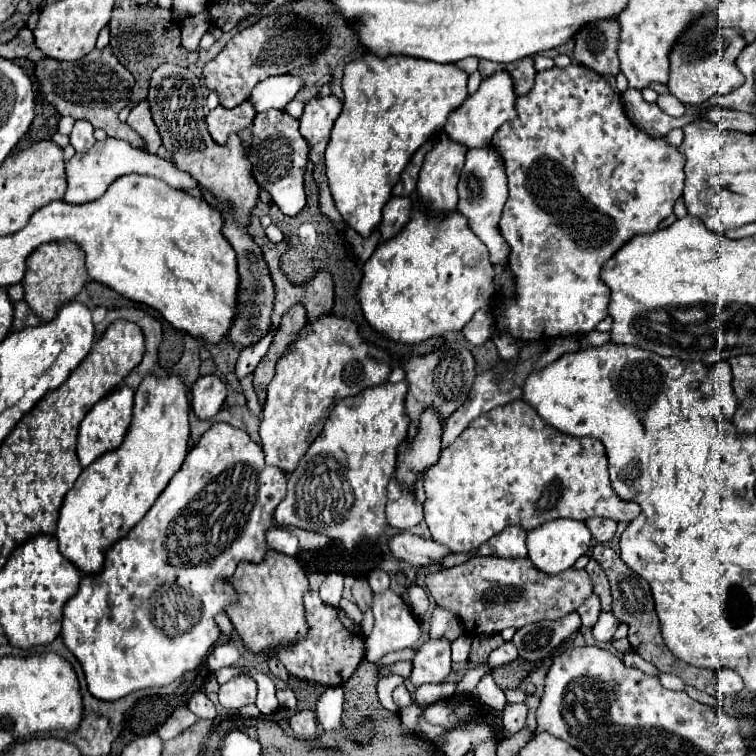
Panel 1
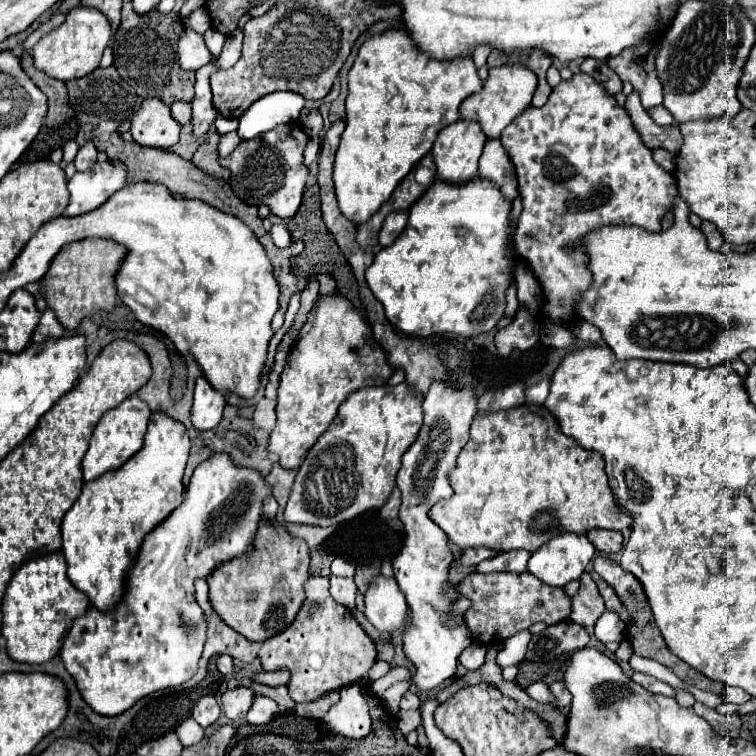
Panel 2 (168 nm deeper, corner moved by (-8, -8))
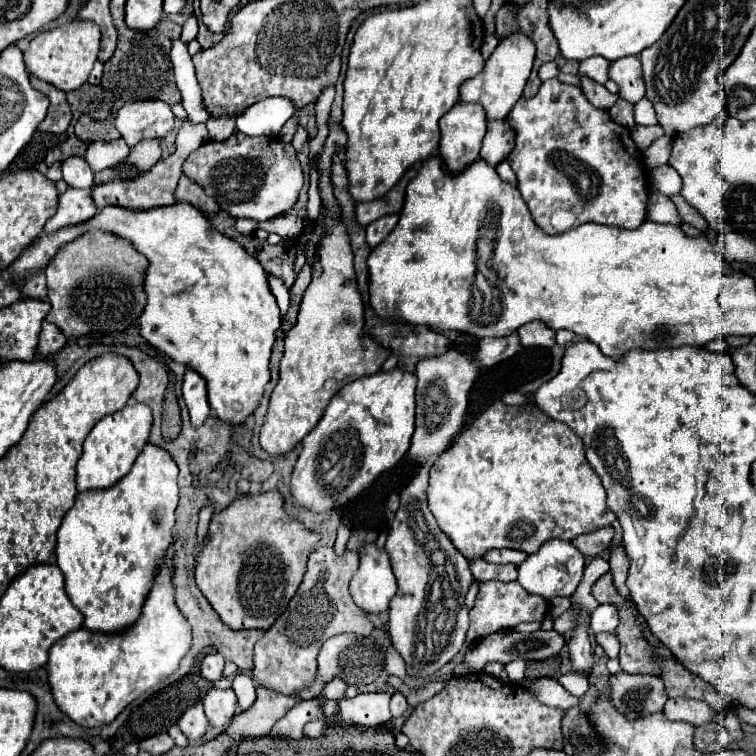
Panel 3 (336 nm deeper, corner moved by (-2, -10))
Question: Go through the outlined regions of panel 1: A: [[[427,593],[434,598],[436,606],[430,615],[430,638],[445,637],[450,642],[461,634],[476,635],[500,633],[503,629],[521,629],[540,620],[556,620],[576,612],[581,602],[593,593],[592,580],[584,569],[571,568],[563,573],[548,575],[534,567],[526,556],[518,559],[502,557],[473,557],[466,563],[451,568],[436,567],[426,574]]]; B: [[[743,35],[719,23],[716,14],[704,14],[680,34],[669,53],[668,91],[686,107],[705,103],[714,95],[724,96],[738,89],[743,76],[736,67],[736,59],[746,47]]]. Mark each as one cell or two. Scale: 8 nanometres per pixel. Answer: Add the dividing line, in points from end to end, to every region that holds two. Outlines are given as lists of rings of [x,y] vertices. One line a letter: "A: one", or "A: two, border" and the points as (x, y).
A: two, border (437, 604), (446, 608), (459, 620), (465, 633)
B: one

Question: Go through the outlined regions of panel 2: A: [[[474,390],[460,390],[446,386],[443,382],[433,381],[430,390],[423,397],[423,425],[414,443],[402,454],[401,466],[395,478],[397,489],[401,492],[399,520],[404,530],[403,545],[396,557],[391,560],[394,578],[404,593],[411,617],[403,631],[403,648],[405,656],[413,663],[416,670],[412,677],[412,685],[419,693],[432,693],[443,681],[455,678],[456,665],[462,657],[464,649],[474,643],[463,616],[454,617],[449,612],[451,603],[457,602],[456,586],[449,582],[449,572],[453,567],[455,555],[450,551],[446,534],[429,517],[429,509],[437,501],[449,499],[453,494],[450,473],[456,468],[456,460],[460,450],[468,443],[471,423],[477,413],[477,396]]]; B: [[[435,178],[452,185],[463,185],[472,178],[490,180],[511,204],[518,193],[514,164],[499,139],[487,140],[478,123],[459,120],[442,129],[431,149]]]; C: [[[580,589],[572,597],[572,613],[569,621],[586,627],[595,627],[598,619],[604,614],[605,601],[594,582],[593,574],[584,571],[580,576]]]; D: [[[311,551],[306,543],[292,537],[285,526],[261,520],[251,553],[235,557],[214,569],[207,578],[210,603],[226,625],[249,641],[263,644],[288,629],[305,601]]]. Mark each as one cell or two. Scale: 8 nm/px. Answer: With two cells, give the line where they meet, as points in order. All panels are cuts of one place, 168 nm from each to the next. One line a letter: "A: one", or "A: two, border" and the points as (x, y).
A: one
B: two, border (487, 140), (478, 159), (476, 177)
C: one
D: one

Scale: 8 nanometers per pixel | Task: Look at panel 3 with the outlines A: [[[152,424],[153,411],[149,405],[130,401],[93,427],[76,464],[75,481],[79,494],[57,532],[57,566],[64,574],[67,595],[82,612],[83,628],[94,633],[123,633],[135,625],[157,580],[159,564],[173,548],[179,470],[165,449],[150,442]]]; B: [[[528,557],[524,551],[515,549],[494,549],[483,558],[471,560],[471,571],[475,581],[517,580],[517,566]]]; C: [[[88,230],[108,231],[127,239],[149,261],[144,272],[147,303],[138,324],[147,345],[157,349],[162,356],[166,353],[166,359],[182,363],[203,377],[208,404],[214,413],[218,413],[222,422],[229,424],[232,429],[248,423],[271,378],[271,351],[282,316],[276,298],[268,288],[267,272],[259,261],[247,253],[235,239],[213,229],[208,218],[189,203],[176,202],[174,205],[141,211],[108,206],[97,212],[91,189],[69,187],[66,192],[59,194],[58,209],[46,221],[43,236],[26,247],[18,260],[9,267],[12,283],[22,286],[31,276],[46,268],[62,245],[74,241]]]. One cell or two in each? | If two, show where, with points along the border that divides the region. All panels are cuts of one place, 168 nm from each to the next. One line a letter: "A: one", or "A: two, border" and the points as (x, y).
A: two, border (149, 441), (135, 458), (129, 471), (112, 486), (102, 489), (89, 489), (79, 493)
B: two, border (482, 558), (490, 562), (512, 563), (516, 566)
C: two, border (97, 214), (85, 222), (73, 226), (65, 226), (54, 233), (43, 234)

